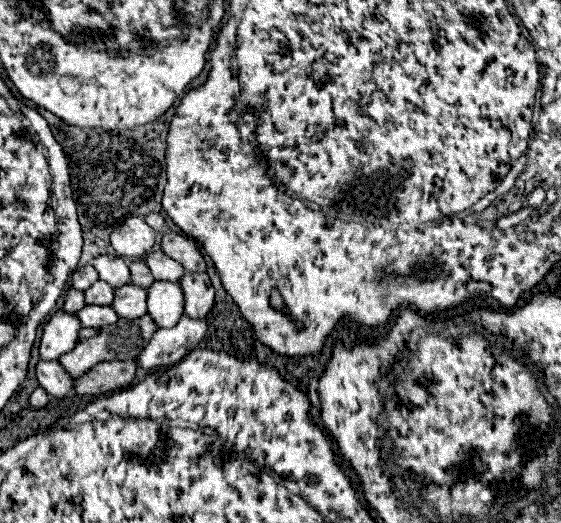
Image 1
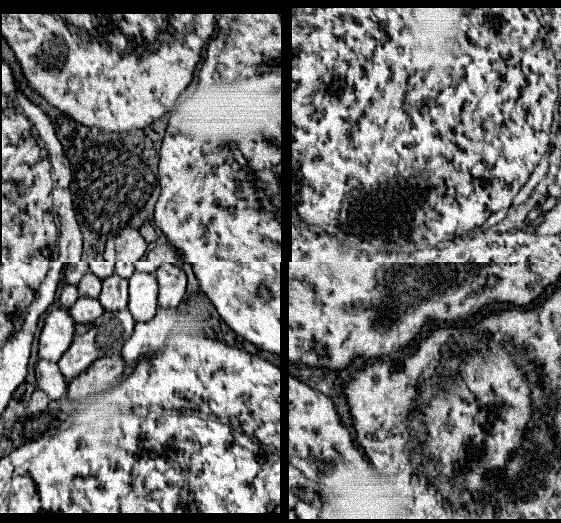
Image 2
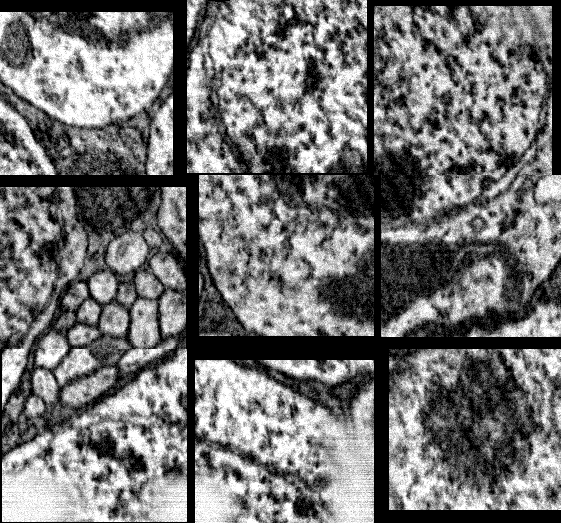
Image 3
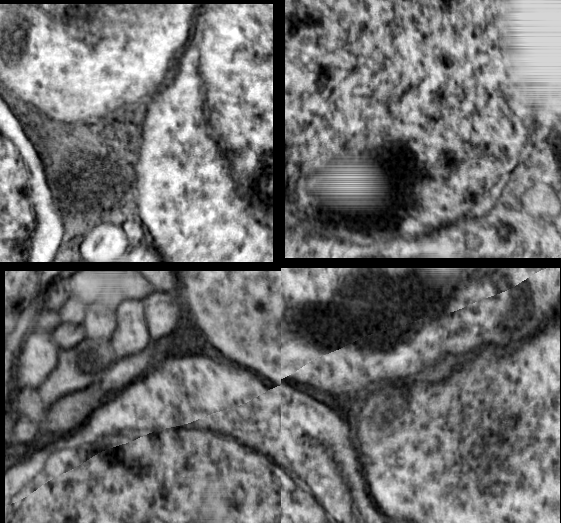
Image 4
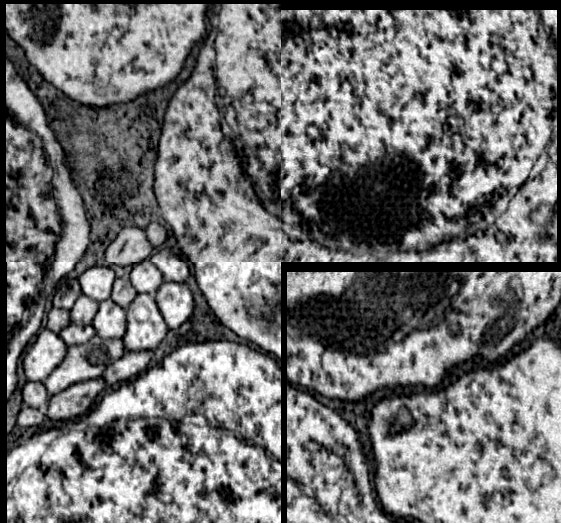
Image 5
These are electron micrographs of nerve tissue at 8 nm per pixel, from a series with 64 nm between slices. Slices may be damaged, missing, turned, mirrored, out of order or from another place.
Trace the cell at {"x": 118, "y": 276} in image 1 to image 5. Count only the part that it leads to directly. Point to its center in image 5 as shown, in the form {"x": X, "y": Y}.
{"x": 96, "y": 283}

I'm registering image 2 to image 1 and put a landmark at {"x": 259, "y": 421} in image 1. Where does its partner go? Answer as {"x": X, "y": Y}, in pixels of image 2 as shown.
{"x": 261, "y": 407}

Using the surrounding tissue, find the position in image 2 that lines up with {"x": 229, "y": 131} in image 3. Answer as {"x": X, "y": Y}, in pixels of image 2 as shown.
{"x": 232, "y": 146}

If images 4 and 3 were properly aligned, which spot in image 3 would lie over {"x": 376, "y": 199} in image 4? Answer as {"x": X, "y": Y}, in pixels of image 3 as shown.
{"x": 392, "y": 189}

